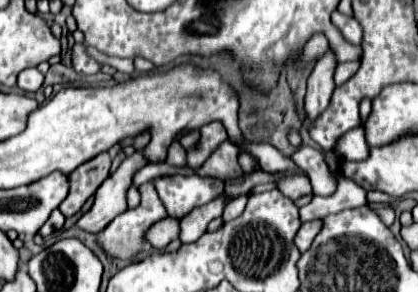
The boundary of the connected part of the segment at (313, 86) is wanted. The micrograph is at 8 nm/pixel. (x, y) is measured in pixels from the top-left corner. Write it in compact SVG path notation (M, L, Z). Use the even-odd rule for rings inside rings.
M327 49L327 53L315 61L315 67L307 79L307 95L305 95L307 119L303 123L305 129L309 129L311 121L317 119L317 115L321 115L321 111L325 111L325 107L329 105L331 93L335 89L333 83L335 67L337 67L337 59L331 49Z

